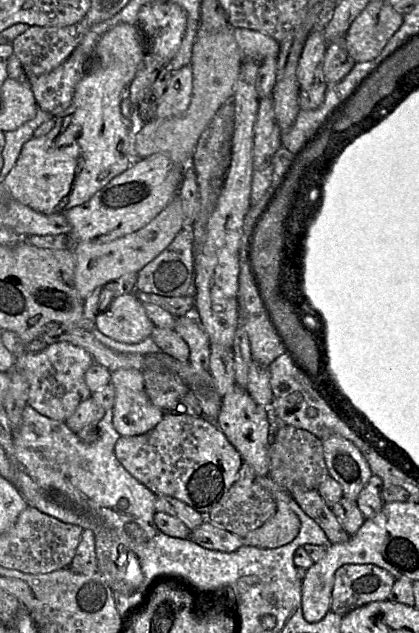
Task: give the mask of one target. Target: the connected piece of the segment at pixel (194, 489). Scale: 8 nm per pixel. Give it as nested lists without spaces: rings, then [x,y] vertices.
[[[164,414],[151,431],[136,436],[121,436],[115,444],[115,455],[124,468],[156,495],[176,498],[207,515],[235,484],[243,459],[227,440],[215,421],[205,417]]]

